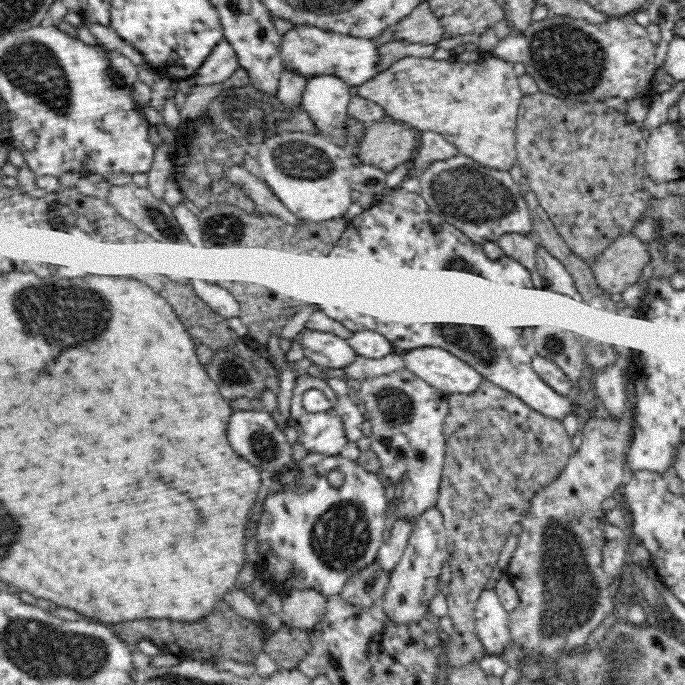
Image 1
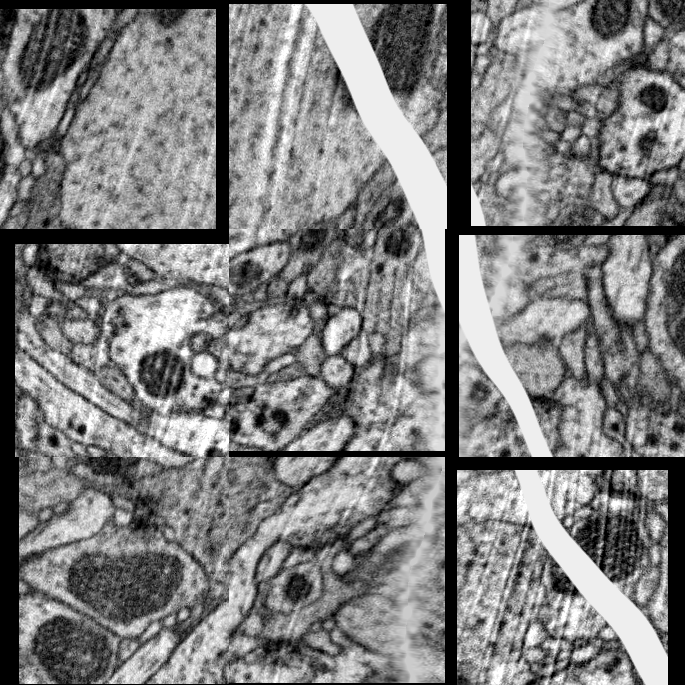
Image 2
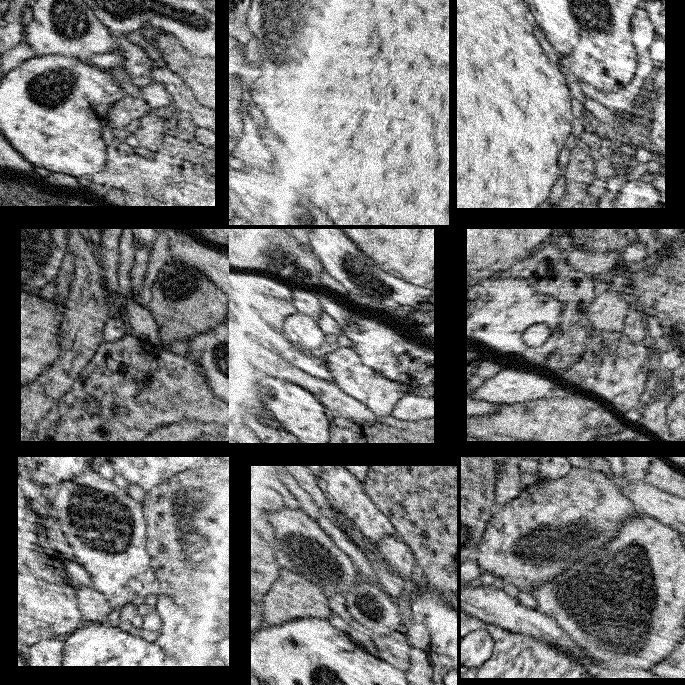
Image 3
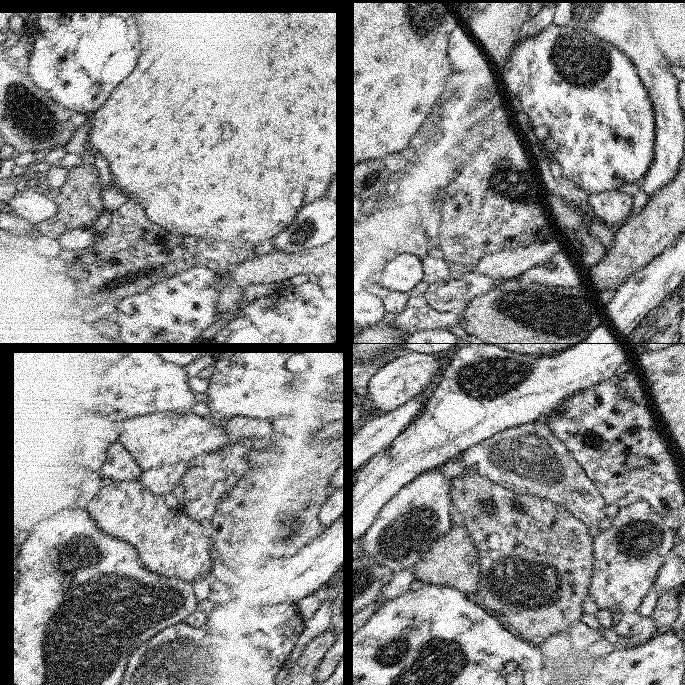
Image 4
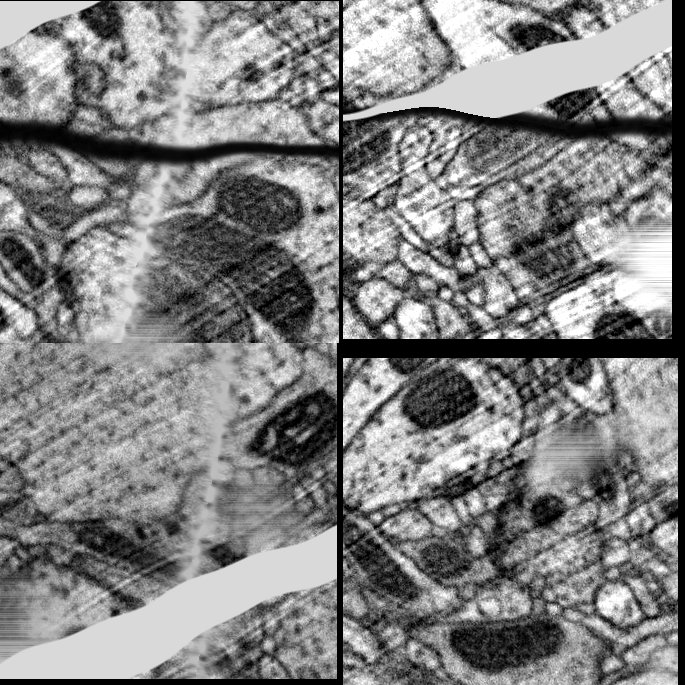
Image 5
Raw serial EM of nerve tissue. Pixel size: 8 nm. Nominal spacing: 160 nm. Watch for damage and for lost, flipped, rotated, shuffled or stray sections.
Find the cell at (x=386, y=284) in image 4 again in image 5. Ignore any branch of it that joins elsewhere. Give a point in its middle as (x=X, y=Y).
(x=613, y=601)

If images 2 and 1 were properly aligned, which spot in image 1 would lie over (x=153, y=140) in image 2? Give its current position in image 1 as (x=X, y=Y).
(x=106, y=528)

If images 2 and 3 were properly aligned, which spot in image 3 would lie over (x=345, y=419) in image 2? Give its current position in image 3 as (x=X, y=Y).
(x=292, y=391)

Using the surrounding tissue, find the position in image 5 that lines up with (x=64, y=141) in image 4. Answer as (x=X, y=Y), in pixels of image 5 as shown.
(x=260, y=456)

